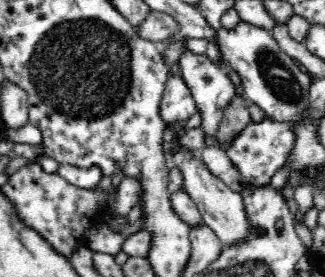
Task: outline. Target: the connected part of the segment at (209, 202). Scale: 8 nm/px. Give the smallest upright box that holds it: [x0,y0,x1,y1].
[165,120,251,247]

